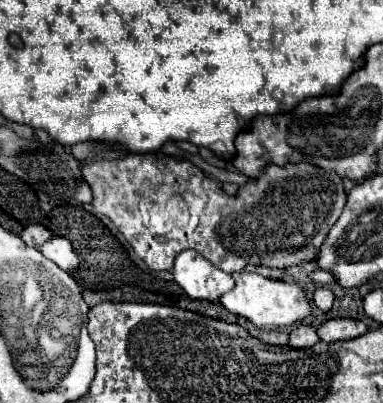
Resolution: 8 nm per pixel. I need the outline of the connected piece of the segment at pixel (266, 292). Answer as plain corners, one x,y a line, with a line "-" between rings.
234,273
236,287
220,297
220,303
234,315
246,317
260,329
286,329
296,323
304,323
312,315
312,305
298,283
266,279
256,273

